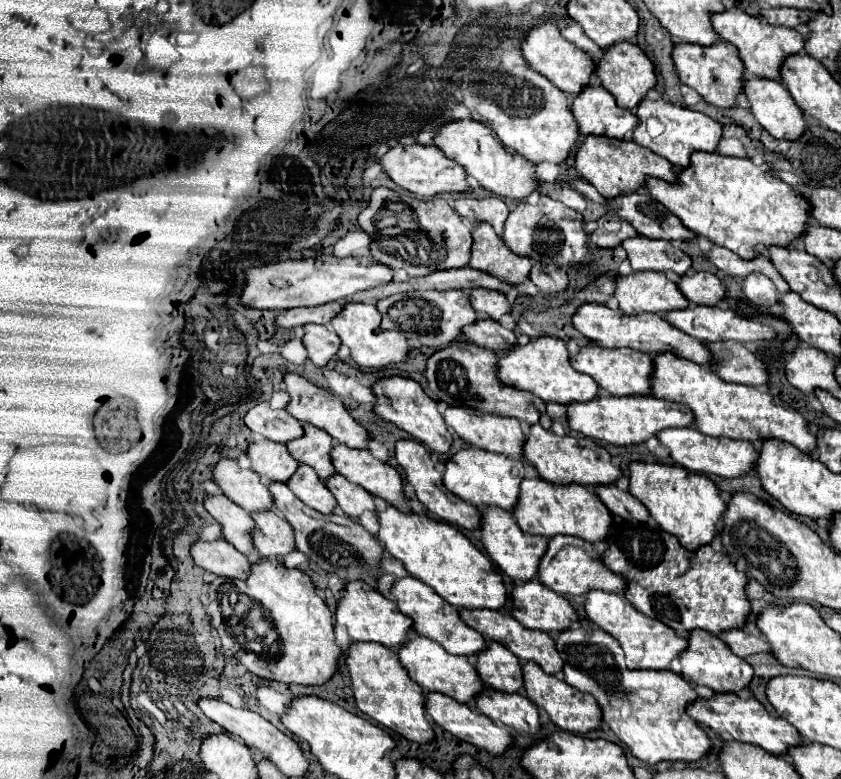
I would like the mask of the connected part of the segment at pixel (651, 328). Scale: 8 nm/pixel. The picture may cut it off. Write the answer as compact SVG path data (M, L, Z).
M588 303L588 305L582 305L572 315L572 321L574 321L574 327L580 333L584 333L590 341L594 341L596 345L602 345L602 347L610 347L610 349L628 347L628 349L634 349L634 351L650 353L650 355L674 353L676 357L690 359L690 361L698 363L698 365L712 365L714 363L712 351L700 339L684 335L684 331L672 327L668 321L664 321L656 313L644 313L644 315L630 315L628 317L622 311L612 311L606 305Z

